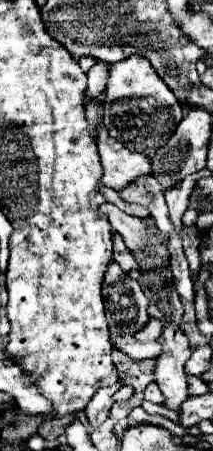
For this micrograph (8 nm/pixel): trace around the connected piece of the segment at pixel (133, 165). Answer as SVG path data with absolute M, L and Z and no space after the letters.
M103 124L97 126L97 146L103 164L103 178L101 182L117 192L133 184L139 176L151 174L151 160L145 154L131 152L121 142L107 134Z

